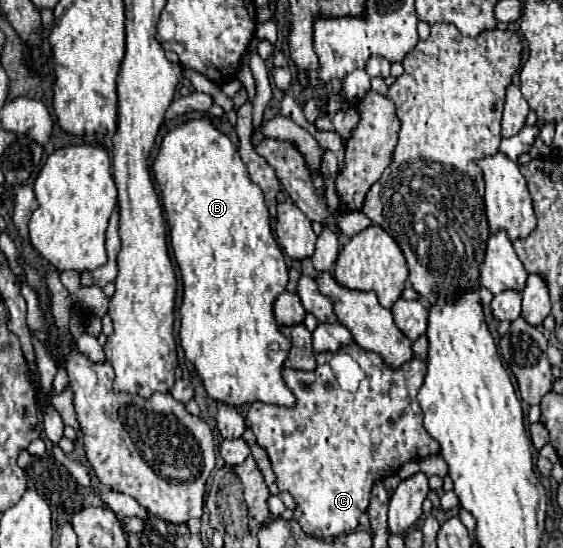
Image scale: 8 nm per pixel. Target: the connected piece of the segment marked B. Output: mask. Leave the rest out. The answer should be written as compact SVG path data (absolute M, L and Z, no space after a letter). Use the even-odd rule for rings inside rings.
M193 118L165 134L151 168L161 188L161 200L171 228L171 246L185 288L179 310L179 340L187 360L193 362L203 378L207 394L229 406L241 406L255 400L295 406L295 396L281 378L281 368L291 344L279 332L273 316L273 302L285 292L287 264L271 232L263 192L249 180L249 172L239 158L235 144L225 132L217 130L209 118Z

